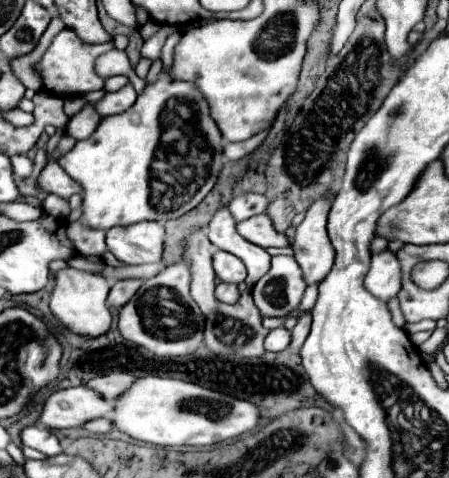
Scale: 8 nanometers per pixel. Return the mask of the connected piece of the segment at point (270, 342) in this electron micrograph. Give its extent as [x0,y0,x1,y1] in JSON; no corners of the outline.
[264,327,290,351]

